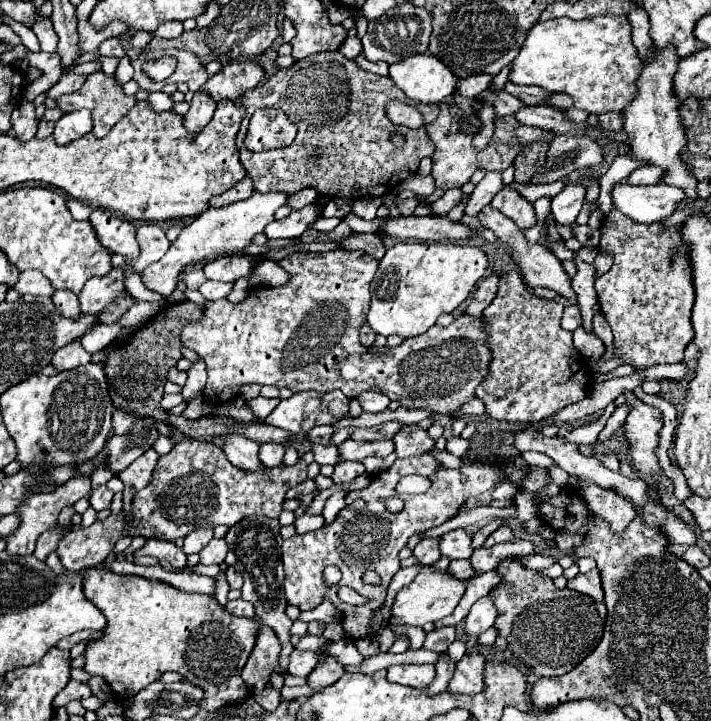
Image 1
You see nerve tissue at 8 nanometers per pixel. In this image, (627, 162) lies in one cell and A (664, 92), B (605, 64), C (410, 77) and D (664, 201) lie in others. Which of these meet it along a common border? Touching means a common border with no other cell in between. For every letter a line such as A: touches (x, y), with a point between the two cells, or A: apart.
A: touches (636, 157)
B: apart
C: apart
D: touches (612, 191)

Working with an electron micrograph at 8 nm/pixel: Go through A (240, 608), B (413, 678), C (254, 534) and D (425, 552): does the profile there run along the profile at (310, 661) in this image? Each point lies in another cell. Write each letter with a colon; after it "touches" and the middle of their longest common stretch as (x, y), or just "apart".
A: apart
B: apart
C: touches (289, 658)
D: apart

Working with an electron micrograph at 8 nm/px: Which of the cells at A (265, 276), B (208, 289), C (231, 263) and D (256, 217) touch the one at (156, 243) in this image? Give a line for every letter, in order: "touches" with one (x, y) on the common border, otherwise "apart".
A: apart
B: apart
C: apart
D: touches (158, 259)

